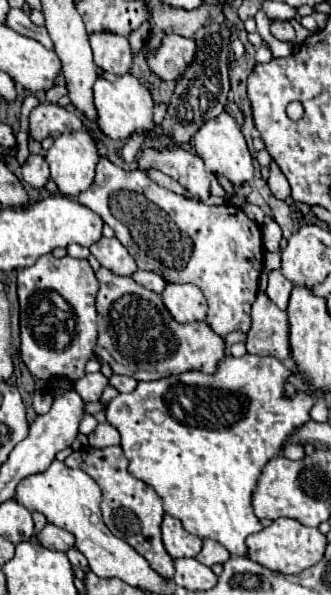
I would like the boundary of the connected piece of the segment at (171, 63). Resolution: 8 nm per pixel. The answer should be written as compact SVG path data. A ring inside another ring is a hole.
M165 35L157 49L147 51L147 65L165 81L175 81L183 75L183 69L195 55L195 41L181 35Z

